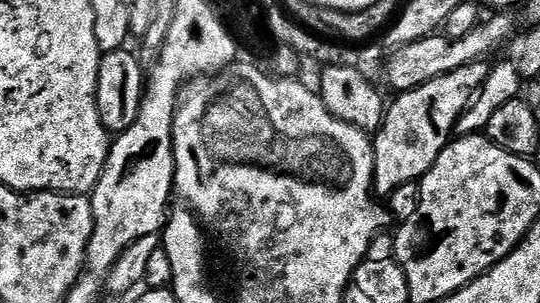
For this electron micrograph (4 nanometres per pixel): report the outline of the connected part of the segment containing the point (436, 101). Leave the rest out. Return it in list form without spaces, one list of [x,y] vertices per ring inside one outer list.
[[[487,60],[466,63],[458,71],[450,71],[438,79],[430,79],[430,83],[422,83],[422,87],[399,94],[397,101],[387,106],[382,127],[374,134],[377,194],[391,195],[403,184],[419,182],[427,175],[438,155],[453,140],[460,117],[486,83],[489,72]]]

